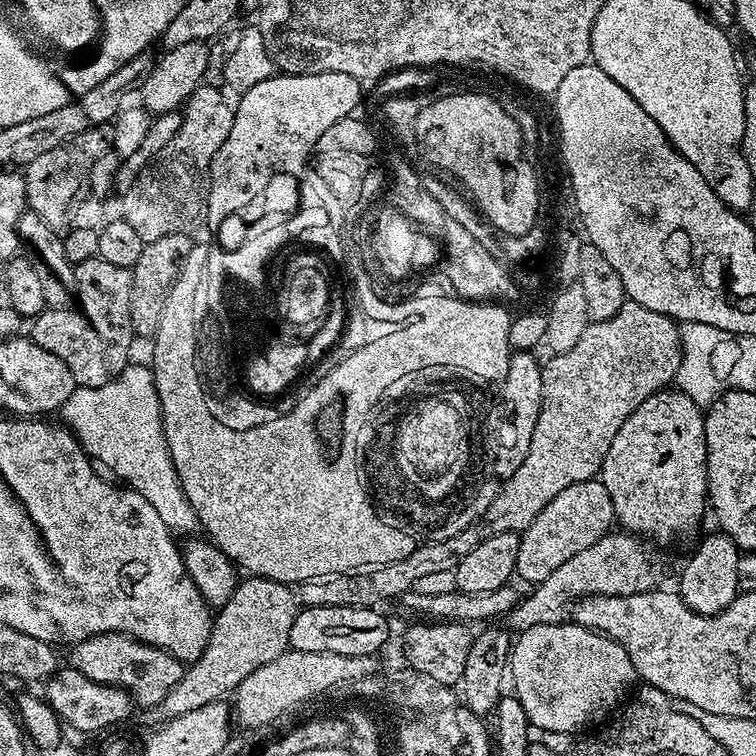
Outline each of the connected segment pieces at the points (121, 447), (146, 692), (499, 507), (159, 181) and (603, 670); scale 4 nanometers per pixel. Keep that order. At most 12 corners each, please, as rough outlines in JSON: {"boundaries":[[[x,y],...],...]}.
{"boundaries":[[[151,367],[77,386],[63,423],[171,532],[200,520],[178,482]],[[127,632],[67,649],[67,667],[147,710],[185,665]],[[628,300],[542,364],[522,466],[454,538],[302,580],[300,608],[376,608],[593,479],[676,379],[680,328]],[[205,83],[174,138],[123,189],[145,244],[191,233],[233,105]],[[571,622],[525,628],[510,680],[540,732],[603,725],[630,654]]]}

